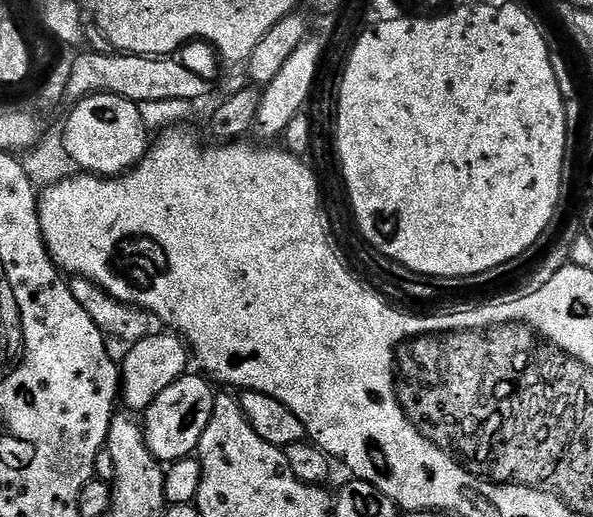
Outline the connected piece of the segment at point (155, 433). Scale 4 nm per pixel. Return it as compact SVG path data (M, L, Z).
M189 372L174 384L170 384L170 388L166 388L166 392L158 395L148 405L147 410L143 411L144 439L152 455L162 464L193 457L199 451L206 424L210 424L217 391L207 377L195 373Z

